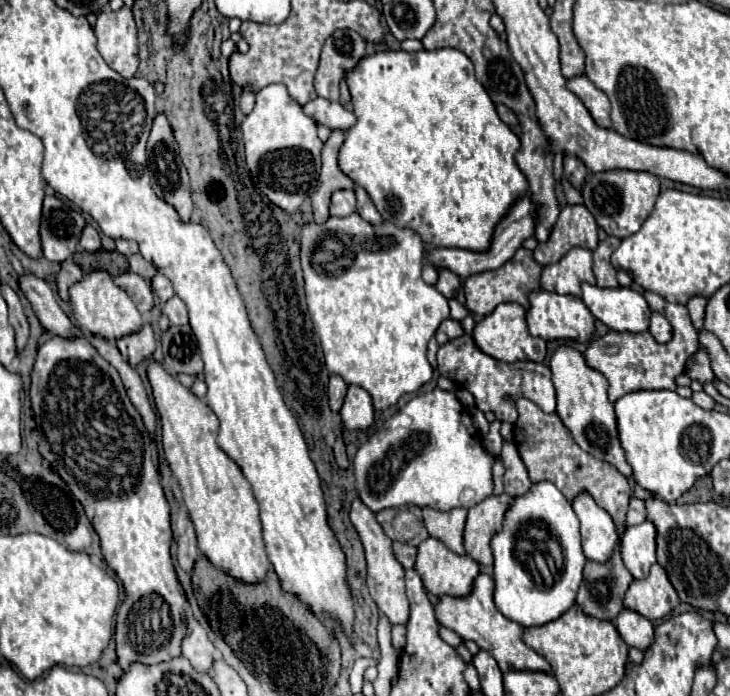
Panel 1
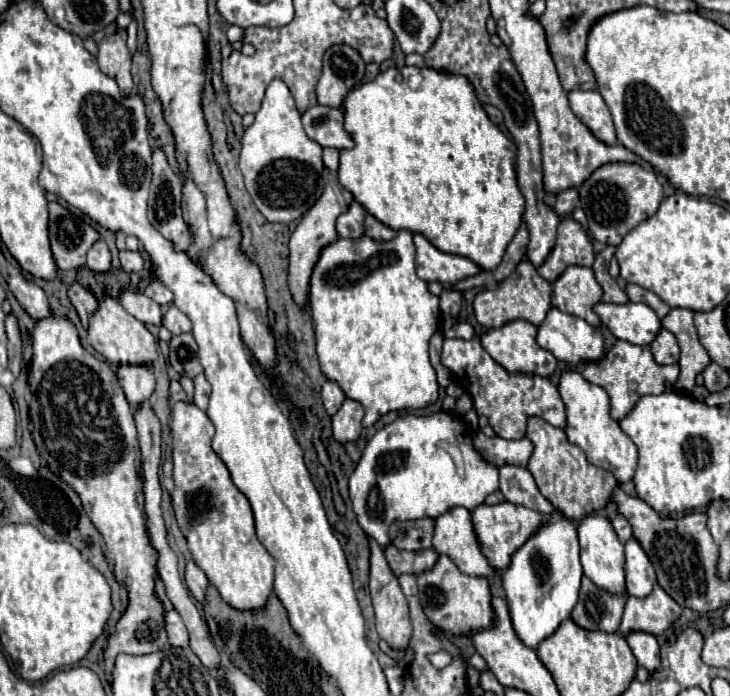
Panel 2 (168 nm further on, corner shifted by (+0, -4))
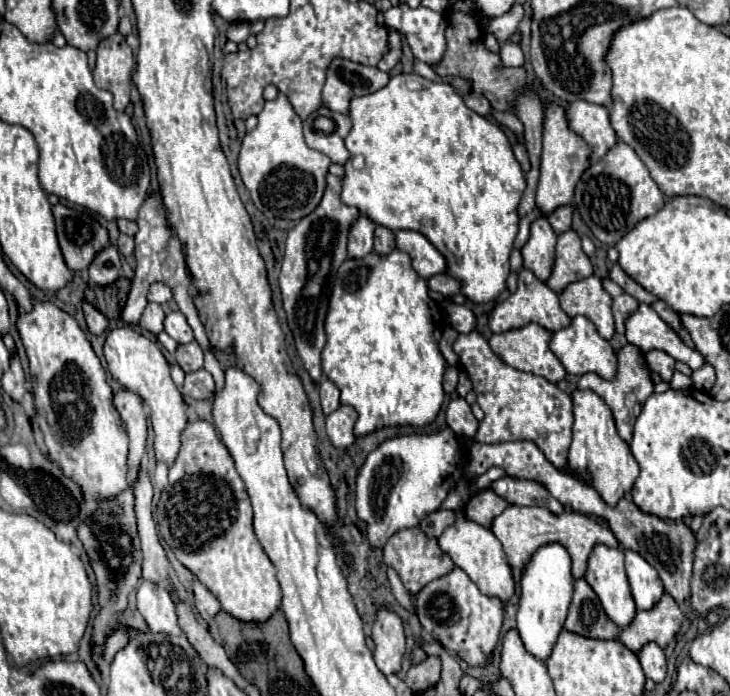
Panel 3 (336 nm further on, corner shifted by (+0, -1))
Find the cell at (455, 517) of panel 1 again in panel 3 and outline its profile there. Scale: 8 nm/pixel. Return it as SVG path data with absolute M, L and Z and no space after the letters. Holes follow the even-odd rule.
M457 511L457 521L439 535L439 547L453 559L453 563L459 569L463 569L469 575L469 579L479 587L483 595L497 597L503 603L507 603L513 597L515 579L499 539L495 539L495 535L489 529L465 519L463 511Z

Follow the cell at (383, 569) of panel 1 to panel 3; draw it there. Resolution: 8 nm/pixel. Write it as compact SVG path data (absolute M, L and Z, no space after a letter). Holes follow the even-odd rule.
M381 609L377 613L371 639L375 643L373 659L375 665L383 675L399 673L401 671L401 659L405 655L405 633L401 619L387 609Z

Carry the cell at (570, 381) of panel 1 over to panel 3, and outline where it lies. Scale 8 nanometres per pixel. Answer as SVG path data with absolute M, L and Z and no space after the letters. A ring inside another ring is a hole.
M575 391L573 405L575 405L575 425L573 425L573 443L569 447L569 459L567 459L571 475L581 483L593 487L609 507L615 507L619 499L631 491L633 481L639 475L639 465L635 463L629 445L617 435L613 415L609 407L603 403L603 399L599 399L593 391Z

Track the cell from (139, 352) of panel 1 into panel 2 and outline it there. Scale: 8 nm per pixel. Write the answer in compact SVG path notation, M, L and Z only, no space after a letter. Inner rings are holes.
M119 364L117 366L117 378L123 386L123 392L131 406L137 406L139 402L147 402L151 392L155 390L155 368L153 364Z

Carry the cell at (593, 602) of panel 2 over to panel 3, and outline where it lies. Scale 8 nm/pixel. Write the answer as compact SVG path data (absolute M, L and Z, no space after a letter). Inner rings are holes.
M585 579L575 581L565 629L591 639L615 639L619 635L619 629L607 619L599 597Z

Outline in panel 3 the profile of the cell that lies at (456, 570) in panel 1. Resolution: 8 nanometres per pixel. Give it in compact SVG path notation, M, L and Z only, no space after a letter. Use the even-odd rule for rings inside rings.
M455 567L451 573L431 581L417 595L417 617L427 633L431 633L439 645L459 655L469 667L485 667L491 661L491 653L501 639L503 627L503 603L495 597L485 597L477 585Z

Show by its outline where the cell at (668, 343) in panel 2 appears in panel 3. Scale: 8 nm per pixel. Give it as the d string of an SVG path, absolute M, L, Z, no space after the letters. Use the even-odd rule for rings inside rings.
M649 351L649 353L645 353L645 361L647 361L649 369L655 371L655 373L659 373L665 383L671 381L673 367L675 367L675 359L671 359L671 357L669 357L667 353L663 353L663 351Z

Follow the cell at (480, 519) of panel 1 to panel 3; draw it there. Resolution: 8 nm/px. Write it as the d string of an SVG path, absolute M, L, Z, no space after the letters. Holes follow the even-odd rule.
M509 505L491 525L491 531L495 533L495 537L501 541L505 555L507 555L507 563L511 565L511 569L521 571L525 569L525 565L529 563L531 555L549 543L559 543L567 549L569 557L571 557L571 575L573 579L581 579L585 577L587 571L587 559L593 553L595 545L607 545L607 547L617 547L617 539L613 535L613 531L601 523L599 519L575 513L575 511L565 511L561 515L555 515L543 507L517 507L517 505Z

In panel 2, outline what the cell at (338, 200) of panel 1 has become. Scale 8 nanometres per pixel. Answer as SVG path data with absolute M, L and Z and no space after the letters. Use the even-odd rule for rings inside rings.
M353 200L351 206L337 218L337 232L341 238L359 238L363 236L363 218L365 218L365 210L363 206Z

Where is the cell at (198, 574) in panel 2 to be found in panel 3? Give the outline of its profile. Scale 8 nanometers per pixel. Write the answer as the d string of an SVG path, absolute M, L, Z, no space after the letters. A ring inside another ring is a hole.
M199 581L193 583L193 593L195 593L195 607L197 607L199 615L201 615L205 621L211 621L211 619L221 611L219 601L217 601Z

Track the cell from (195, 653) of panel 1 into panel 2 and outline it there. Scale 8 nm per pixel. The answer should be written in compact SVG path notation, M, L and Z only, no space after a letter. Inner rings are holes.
M173 608L167 610L167 634L169 634L171 646L189 648L189 630L185 628L183 620L179 618L179 614Z

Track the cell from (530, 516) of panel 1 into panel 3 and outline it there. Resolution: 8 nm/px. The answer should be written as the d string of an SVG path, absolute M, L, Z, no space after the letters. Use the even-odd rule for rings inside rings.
M551 543L541 547L531 561L527 563L521 577L521 601L517 611L517 631L523 639L525 649L539 661L547 661L551 655L557 637L563 629L567 609L573 595L573 579L571 579L571 559L565 547Z

